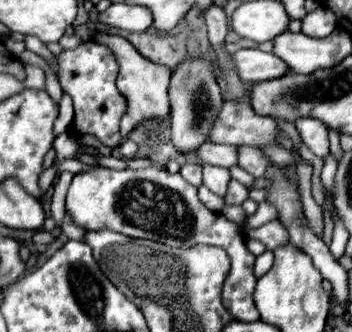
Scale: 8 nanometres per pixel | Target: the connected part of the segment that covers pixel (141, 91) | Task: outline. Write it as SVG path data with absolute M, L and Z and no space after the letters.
M92 33L90 35L92 41L108 47L112 51L112 55L116 57L118 65L120 65L120 71L118 71L118 79L116 79L116 85L118 85L118 91L126 97L126 113L122 117L122 123L120 123L120 131L122 131L122 137L126 137L136 125L140 125L144 119L148 117L166 117L168 111L170 111L170 103L168 103L168 83L170 83L170 75L172 71L168 67L162 67L162 65L156 65L148 59L144 59L124 37L120 35L108 35L108 33Z

